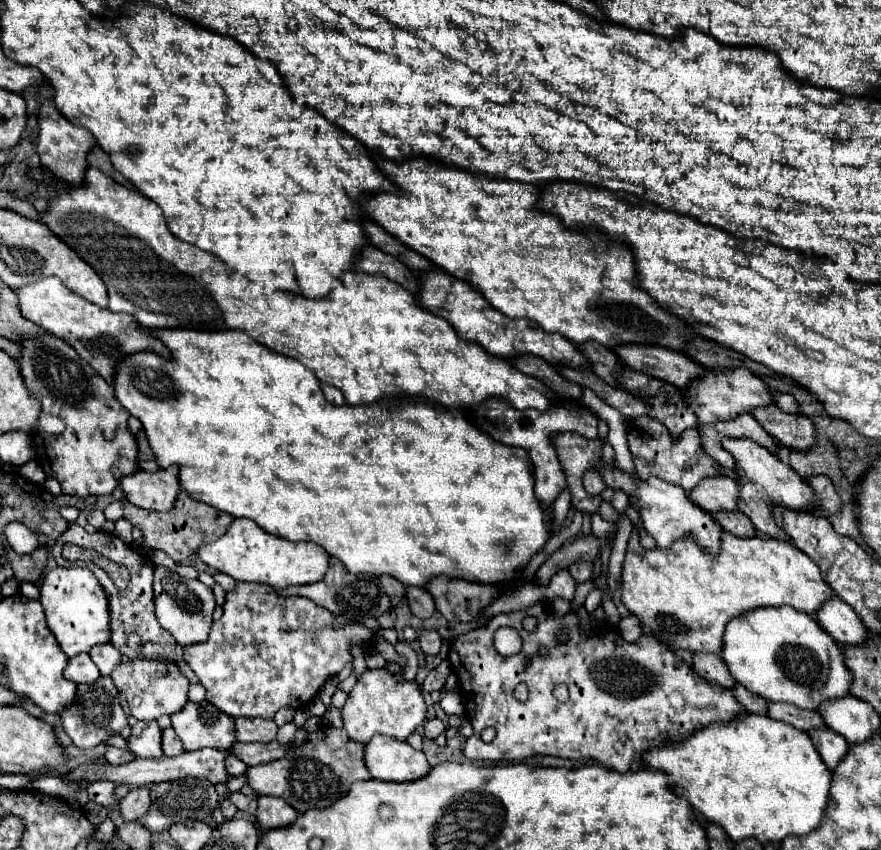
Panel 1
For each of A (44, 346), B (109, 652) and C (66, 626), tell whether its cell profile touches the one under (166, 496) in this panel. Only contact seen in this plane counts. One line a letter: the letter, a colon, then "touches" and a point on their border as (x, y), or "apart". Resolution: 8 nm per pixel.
A: touches (128, 475)
B: apart
C: apart

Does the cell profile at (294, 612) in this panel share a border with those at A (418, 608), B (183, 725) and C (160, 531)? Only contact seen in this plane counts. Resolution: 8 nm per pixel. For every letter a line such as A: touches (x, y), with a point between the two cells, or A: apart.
A: apart
B: touches (220, 709)
C: apart

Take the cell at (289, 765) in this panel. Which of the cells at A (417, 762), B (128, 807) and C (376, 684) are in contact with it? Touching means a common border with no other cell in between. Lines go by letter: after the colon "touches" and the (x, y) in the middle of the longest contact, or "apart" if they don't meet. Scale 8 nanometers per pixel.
A: touches (365, 763)
B: apart
C: touches (350, 738)

